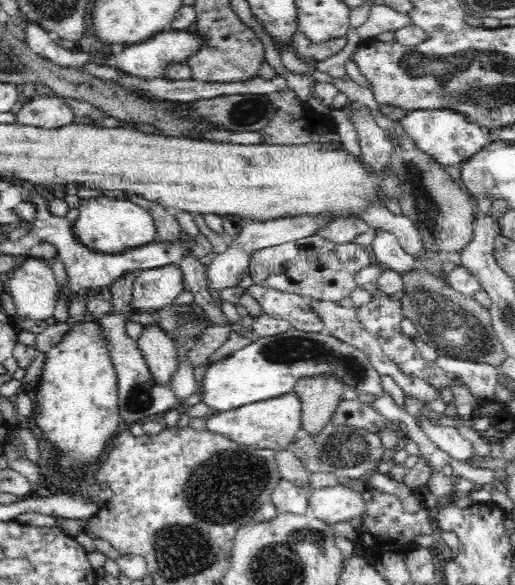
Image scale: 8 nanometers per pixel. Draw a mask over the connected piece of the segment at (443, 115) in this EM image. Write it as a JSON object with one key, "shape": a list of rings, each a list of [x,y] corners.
{"shape":[[[410,110],[398,123],[418,149],[444,166],[466,162],[466,159],[472,158],[489,143],[487,131],[472,124],[465,114],[460,114],[457,110]]]}

